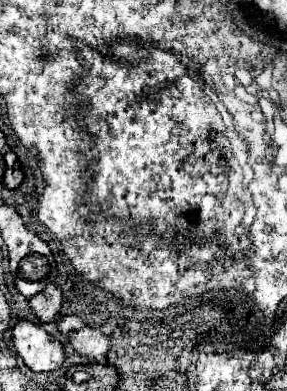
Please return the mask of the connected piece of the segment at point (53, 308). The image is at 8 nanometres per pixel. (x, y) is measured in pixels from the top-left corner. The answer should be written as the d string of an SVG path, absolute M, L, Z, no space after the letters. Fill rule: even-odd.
M48 283L42 293L30 297L30 309L34 311L34 315L42 321L42 323L50 323L56 319L58 311L60 311L60 305L62 305L62 291Z

